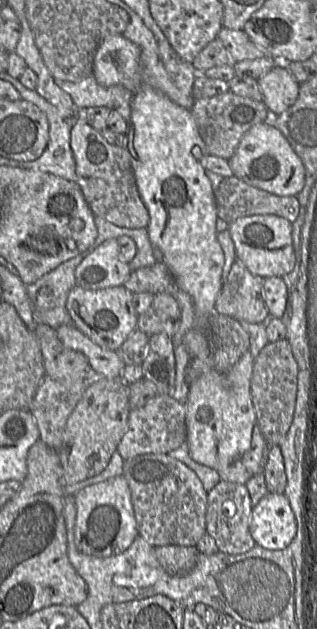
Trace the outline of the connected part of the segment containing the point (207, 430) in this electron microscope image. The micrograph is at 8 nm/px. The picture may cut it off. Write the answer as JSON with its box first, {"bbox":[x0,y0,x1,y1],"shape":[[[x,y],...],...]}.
{"bbox":[185,352,256,469],"shape":[[[245,352],[226,372],[210,370],[189,385],[185,402],[186,442],[191,458],[212,469],[226,469],[250,449],[256,413],[250,393],[254,358]]]}

